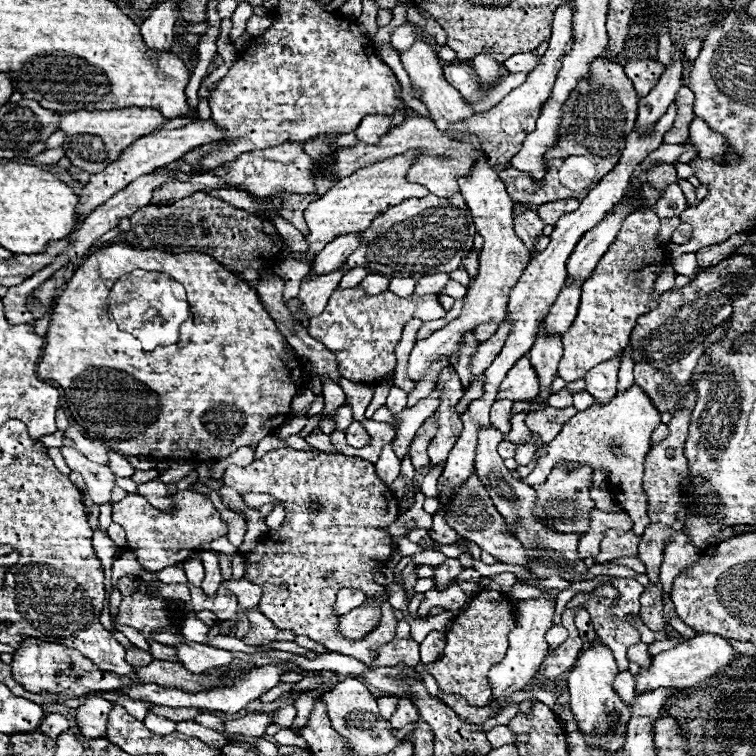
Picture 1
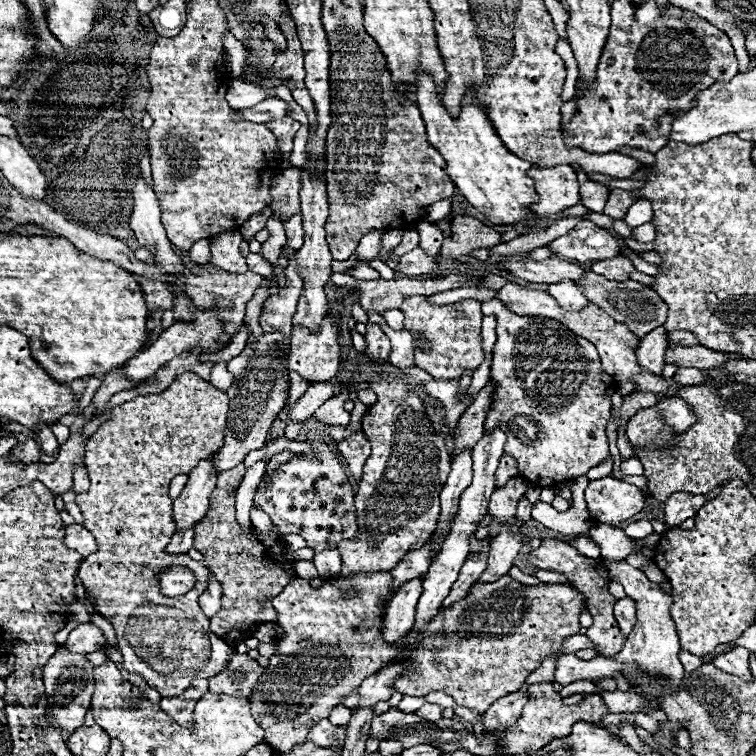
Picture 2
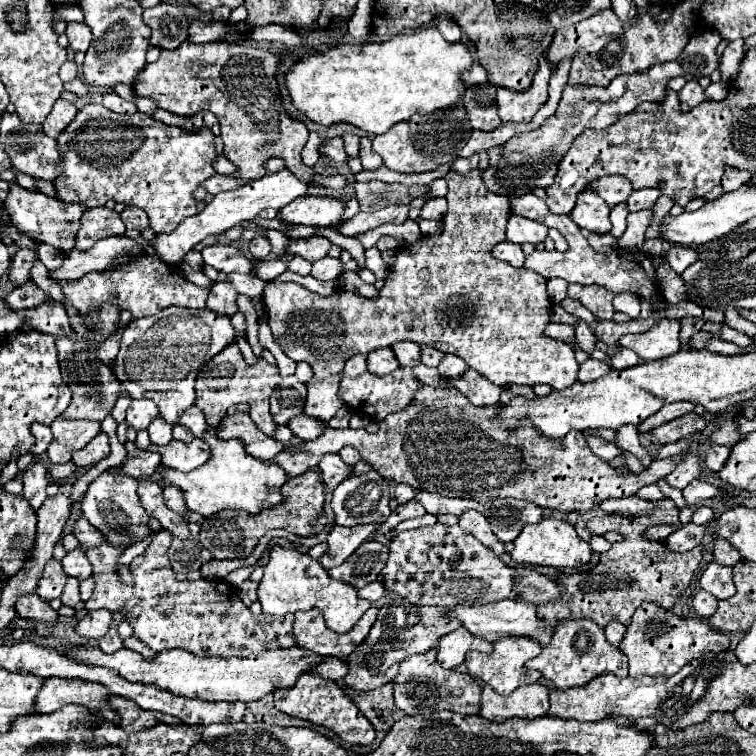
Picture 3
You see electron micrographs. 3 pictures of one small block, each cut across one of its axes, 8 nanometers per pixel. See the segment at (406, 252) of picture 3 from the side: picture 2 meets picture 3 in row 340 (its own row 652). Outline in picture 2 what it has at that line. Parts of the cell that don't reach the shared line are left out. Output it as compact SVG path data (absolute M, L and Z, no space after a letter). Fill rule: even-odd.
M390 572L354 574L346 580L326 580L314 590L308 580L296 577L272 600L286 636L276 642L276 654L250 696L252 716L266 730L270 748L286 752L304 742L310 726L326 718L346 694L358 690L362 678L398 656L402 640L386 644L380 636L382 598L390 594L390 582ZM508 574L502 576L500 580L492 582L492 584L474 584L472 590L468 592L468 596L466 596L462 602L450 606L448 610L438 610L438 614L434 616L434 620L430 622L430 626L426 626L428 630L420 634L418 644L416 644L414 650L410 652L410 658L408 658L408 662L406 662L406 674L402 674L402 678L396 680L394 690L400 692L400 694L408 694L408 696L426 696L426 694L430 694L430 692L444 692L444 694L450 694L450 696L456 700L458 706L474 708L474 710L478 710L478 712L486 712L486 710L490 708L490 702L496 702L498 698L520 690L520 686L522 686L522 682L526 680L526 676L532 674L532 672L542 664L544 658L548 658L548 656L552 656L552 654L558 654L558 652L562 650L564 640L566 640L568 636L578 634L578 630L580 630L580 614L582 614L584 608L586 608L584 596L582 596L578 590L574 590L570 584L538 584L538 586L526 586L526 584L520 584L518 580L514 580L514 578L508 576ZM350 588L356 588L358 596L344 600L342 594Z

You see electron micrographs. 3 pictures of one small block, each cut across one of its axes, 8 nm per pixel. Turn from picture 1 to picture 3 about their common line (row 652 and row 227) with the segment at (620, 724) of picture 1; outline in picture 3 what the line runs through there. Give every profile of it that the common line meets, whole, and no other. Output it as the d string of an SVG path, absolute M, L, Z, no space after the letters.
M592 190L580 192L574 210L570 212L570 218L582 228L592 234L608 234L610 232L610 208L606 202L594 194Z

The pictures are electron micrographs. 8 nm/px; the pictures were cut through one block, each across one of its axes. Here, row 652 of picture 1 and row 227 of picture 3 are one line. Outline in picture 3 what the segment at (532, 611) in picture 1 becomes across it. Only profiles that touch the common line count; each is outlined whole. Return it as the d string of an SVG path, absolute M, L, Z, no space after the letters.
M512 214L506 226L506 240L512 244L540 244L548 236L548 228L544 224L538 224L534 220L528 220L524 216Z

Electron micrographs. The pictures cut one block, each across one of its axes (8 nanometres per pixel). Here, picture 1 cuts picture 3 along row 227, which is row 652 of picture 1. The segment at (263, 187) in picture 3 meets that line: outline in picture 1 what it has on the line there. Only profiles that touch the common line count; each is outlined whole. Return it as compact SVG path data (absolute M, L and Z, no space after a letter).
M170 630L158 632L158 634L154 634L154 638L158 638L158 642L176 646L180 662L192 674L204 674L214 668L224 668L236 660L234 652L230 652L230 650L220 650L220 648L208 646L208 644L198 644L198 642L188 642L184 638L180 640L180 638L174 638L174 634L170 634Z

